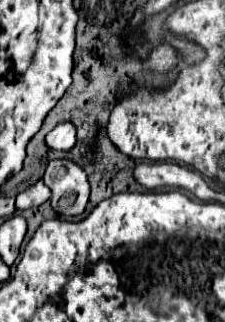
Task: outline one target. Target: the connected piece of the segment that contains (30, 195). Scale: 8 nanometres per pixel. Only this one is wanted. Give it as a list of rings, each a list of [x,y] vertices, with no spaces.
[[[38,180],[36,184],[32,184],[30,188],[26,188],[24,192],[20,192],[16,196],[16,208],[18,210],[28,210],[28,208],[36,208],[40,204],[44,204],[50,198],[50,188]]]

